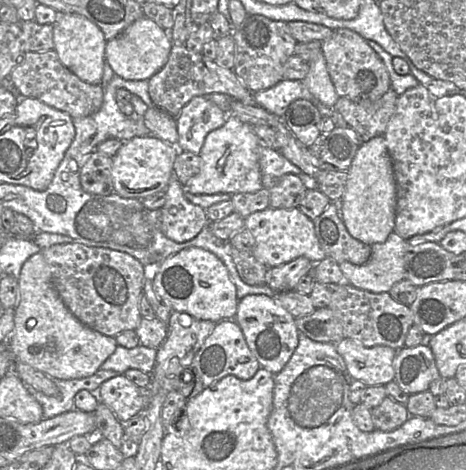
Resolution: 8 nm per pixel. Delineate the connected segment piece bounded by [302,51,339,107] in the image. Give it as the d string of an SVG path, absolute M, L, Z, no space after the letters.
M322 51L309 61L309 72L302 82L321 103L334 107L339 95L331 81Z

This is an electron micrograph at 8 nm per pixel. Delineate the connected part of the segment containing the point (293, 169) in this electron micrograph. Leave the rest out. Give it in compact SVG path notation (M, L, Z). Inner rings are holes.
M260 148L259 164L262 185L270 189L277 180L286 174L302 174L302 170L287 160L278 150Z

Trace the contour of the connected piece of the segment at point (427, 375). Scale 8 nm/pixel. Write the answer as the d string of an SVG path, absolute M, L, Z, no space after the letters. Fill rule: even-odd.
M422 344L415 347L404 346L398 350L393 361L393 368L394 382L409 395L428 390L430 383L440 377L431 348Z

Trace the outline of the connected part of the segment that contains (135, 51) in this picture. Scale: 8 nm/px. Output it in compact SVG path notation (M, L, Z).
M144 16L132 23L118 36L107 41L105 60L115 75L125 80L149 80L167 63L172 45L169 32Z

